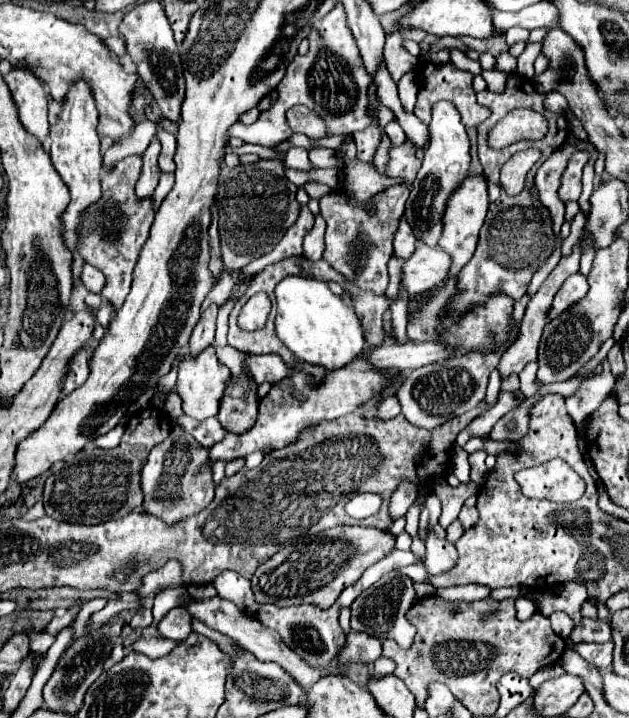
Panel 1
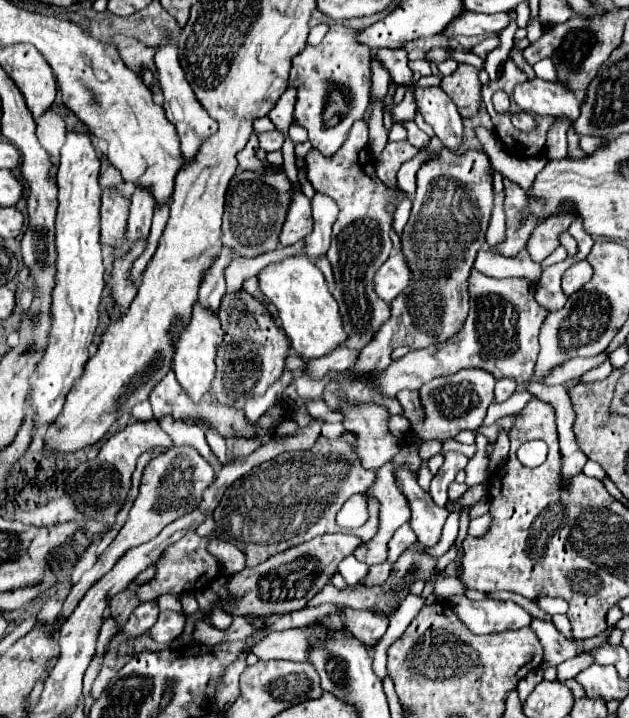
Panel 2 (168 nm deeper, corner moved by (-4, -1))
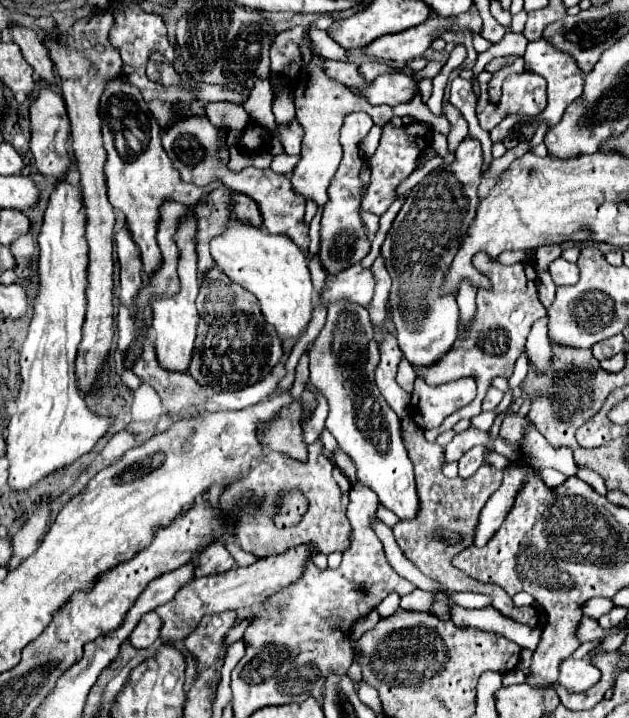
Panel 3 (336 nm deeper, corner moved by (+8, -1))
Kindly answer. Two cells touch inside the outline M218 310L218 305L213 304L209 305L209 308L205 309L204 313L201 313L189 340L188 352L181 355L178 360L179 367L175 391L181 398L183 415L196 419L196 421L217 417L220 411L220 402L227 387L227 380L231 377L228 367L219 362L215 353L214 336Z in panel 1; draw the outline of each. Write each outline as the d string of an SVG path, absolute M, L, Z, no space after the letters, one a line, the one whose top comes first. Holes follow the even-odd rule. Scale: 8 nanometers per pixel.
M213 304L209 305L209 308L205 309L204 313L201 313L189 340L189 355L193 357L199 356L204 349L214 346L218 310L218 305Z
M215 346L204 349L199 356L191 356L189 353L181 355L177 373L177 386L175 391L181 398L183 415L196 421L204 421L210 417L217 417L220 411L220 402L225 394L227 380L231 372L225 364L221 364L215 353Z

